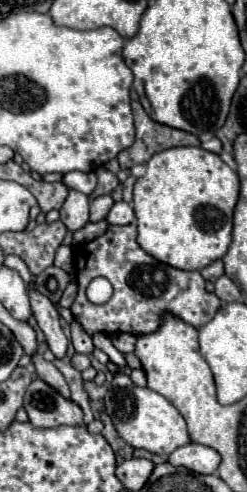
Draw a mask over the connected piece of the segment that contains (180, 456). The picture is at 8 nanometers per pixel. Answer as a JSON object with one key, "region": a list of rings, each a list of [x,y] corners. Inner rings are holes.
{"region":[[[187,443],[183,447],[177,447],[171,455],[169,455],[169,463],[171,465],[183,465],[195,473],[215,473],[219,463],[221,463],[221,455],[207,447],[207,445],[199,445],[199,443]]]}

